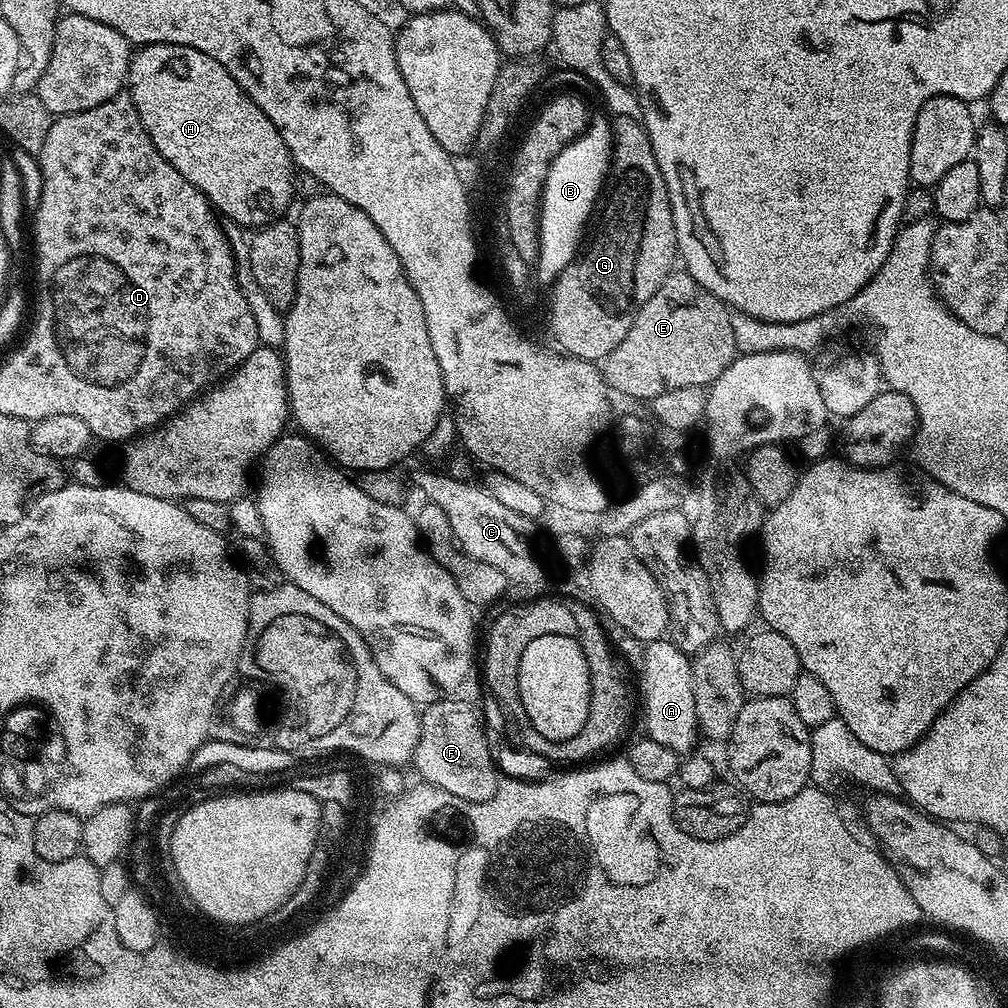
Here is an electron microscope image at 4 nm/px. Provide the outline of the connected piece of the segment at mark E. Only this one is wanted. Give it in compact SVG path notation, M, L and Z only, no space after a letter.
M683 270L673 271L672 275L650 294L650 302L646 302L638 310L630 330L626 330L626 338L610 350L610 354L602 361L604 382L613 393L621 392L624 396L633 396L636 400L649 402L656 395L679 387L711 386L736 359L736 343L734 342L733 313L727 304L714 298L694 278Z

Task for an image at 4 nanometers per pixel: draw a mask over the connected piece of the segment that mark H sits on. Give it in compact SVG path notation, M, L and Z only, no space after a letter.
M146 44L137 52L140 53L137 56L135 53L131 57L128 66L126 91L131 96L134 106L138 110L138 118L142 118L142 126L150 134L158 154L162 154L162 158L166 158L166 162L170 162L170 166L174 166L174 170L178 170L178 174L182 174L182 178L186 178L186 182L190 182L190 186L198 189L225 221L227 221L226 219L233 220L234 223L241 224L244 228L259 230L264 225L281 219L287 213L284 211L287 210L288 203L294 200L292 186L294 165L286 142L282 142L282 134L278 130L278 126L274 126L274 122L270 122L270 118L266 118L266 114L262 114L262 110L258 110L258 106L254 106L252 99L242 90L242 86L238 86L238 82L234 82L234 78L230 78L226 66L214 62L214 58L210 58L210 54L202 54L202 50L194 50L190 46L178 46L177 44Z

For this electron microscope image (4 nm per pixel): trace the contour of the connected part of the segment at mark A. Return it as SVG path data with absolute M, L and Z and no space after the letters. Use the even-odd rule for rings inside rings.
M668 638L649 640L643 648L640 688L644 691L644 724L648 727L646 736L679 754L691 753L698 739L692 681L693 661L689 653L682 651Z

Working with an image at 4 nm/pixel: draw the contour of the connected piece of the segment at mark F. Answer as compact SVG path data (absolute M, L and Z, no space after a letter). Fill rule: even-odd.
M449 698L427 705L420 717L420 745L414 765L425 784L446 790L466 802L490 802L502 783L501 773L492 760L492 749L480 716L464 700Z

